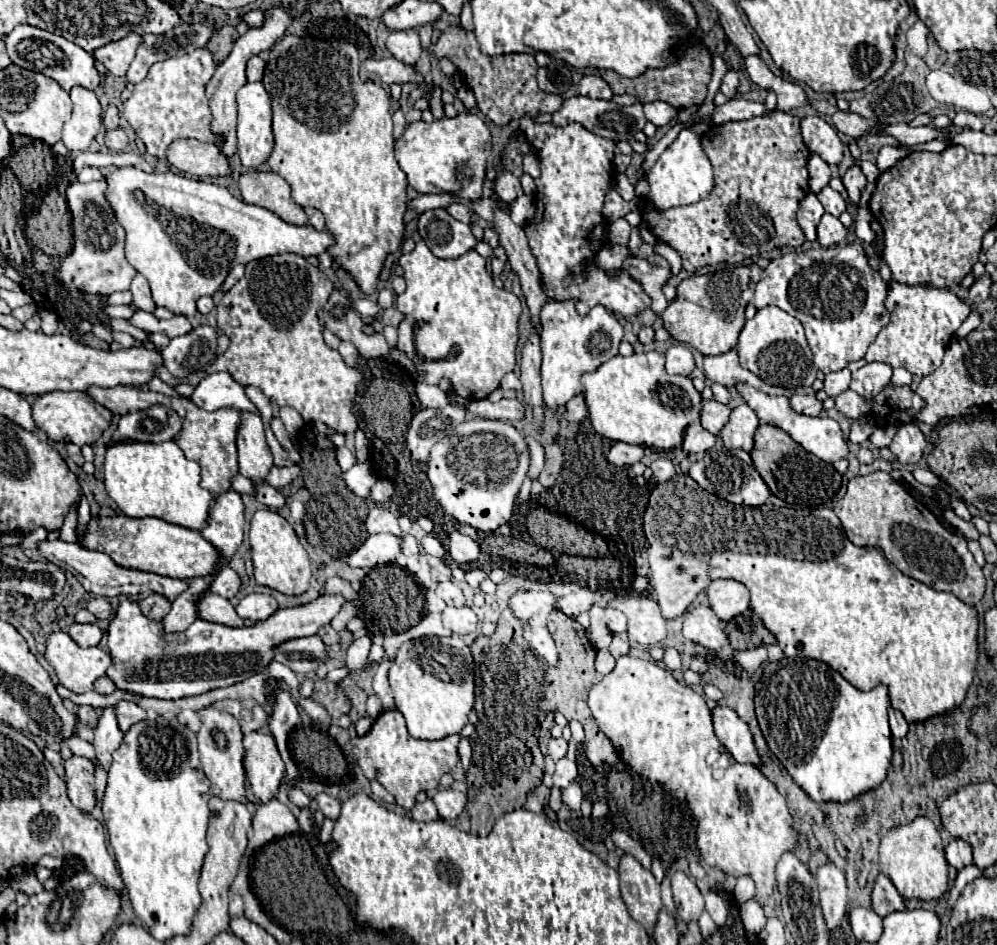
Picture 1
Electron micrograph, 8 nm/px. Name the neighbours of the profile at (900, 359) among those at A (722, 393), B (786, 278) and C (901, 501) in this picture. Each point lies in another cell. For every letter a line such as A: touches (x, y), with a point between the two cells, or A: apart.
A: apart
B: touches (885, 326)
C: apart

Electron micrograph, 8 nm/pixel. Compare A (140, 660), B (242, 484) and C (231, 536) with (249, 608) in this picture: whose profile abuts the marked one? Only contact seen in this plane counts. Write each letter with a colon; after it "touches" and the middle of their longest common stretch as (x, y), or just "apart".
A: touches (268, 617)
B: apart
C: apart

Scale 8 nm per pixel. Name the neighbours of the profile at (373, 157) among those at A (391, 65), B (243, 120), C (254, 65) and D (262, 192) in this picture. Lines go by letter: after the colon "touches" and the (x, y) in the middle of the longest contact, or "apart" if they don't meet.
A: touches (368, 81)
B: touches (271, 120)
C: touches (263, 71)
D: touches (288, 186)

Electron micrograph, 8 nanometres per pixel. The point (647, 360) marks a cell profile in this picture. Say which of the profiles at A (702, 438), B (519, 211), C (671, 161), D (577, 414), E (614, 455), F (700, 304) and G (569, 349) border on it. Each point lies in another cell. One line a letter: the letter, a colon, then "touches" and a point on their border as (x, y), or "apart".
A: touches (686, 429)
B: apart
C: apart
D: touches (585, 403)
E: touches (630, 443)
F: apart
G: touches (594, 370)

